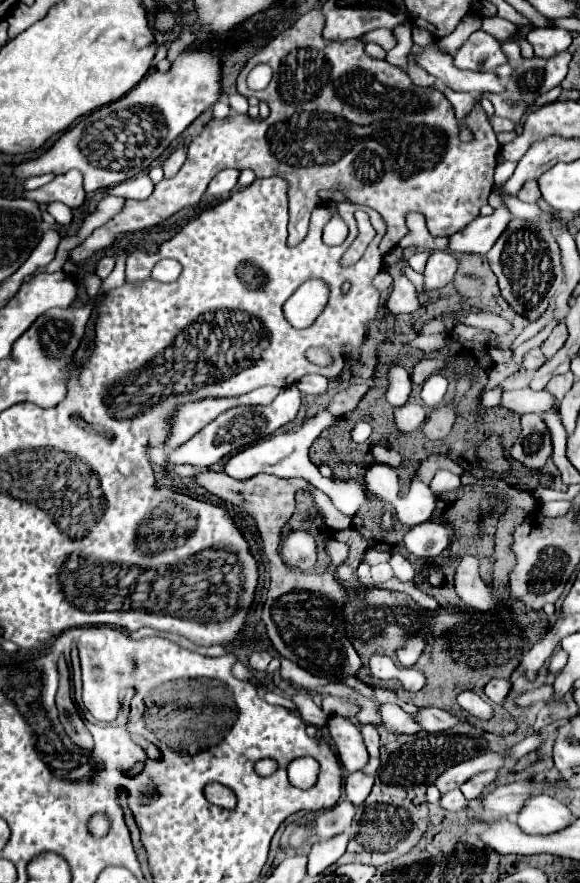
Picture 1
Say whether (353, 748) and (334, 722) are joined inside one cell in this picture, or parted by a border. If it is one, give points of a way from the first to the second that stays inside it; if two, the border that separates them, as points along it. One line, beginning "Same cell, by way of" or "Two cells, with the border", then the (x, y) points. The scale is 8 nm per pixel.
Same cell, by way of (354, 738)

